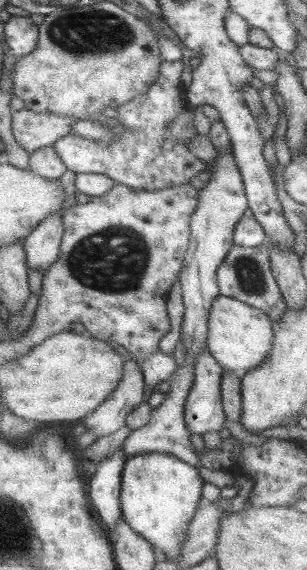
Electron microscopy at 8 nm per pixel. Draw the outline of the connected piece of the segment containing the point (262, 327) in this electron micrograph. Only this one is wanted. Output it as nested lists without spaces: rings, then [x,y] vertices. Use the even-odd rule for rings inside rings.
[[[224,294],[215,301],[209,349],[227,372],[232,371],[245,378],[248,373],[262,367],[276,347],[276,336],[275,322],[267,311]]]

